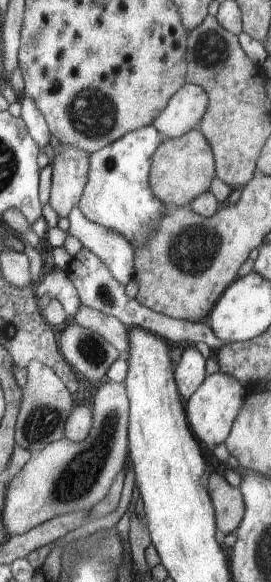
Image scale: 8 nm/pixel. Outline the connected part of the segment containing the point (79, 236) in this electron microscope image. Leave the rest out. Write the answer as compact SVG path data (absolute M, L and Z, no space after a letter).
M67 214L67 219L69 222L67 234L74 236L84 248L100 258L100 262L108 267L114 280L125 285L133 278L132 244L115 231L104 228L82 216L71 219L70 214Z

